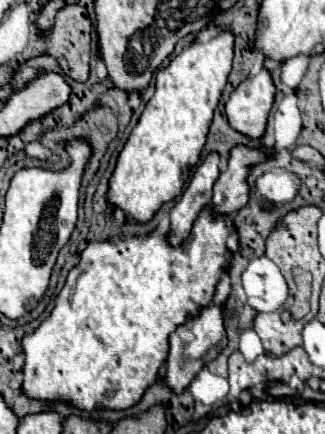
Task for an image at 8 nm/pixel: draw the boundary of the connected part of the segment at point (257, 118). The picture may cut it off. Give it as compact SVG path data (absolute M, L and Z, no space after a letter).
M263 68L253 80L245 80L227 100L225 114L229 118L229 126L253 140L259 140L265 132L273 94L275 86L269 72Z

